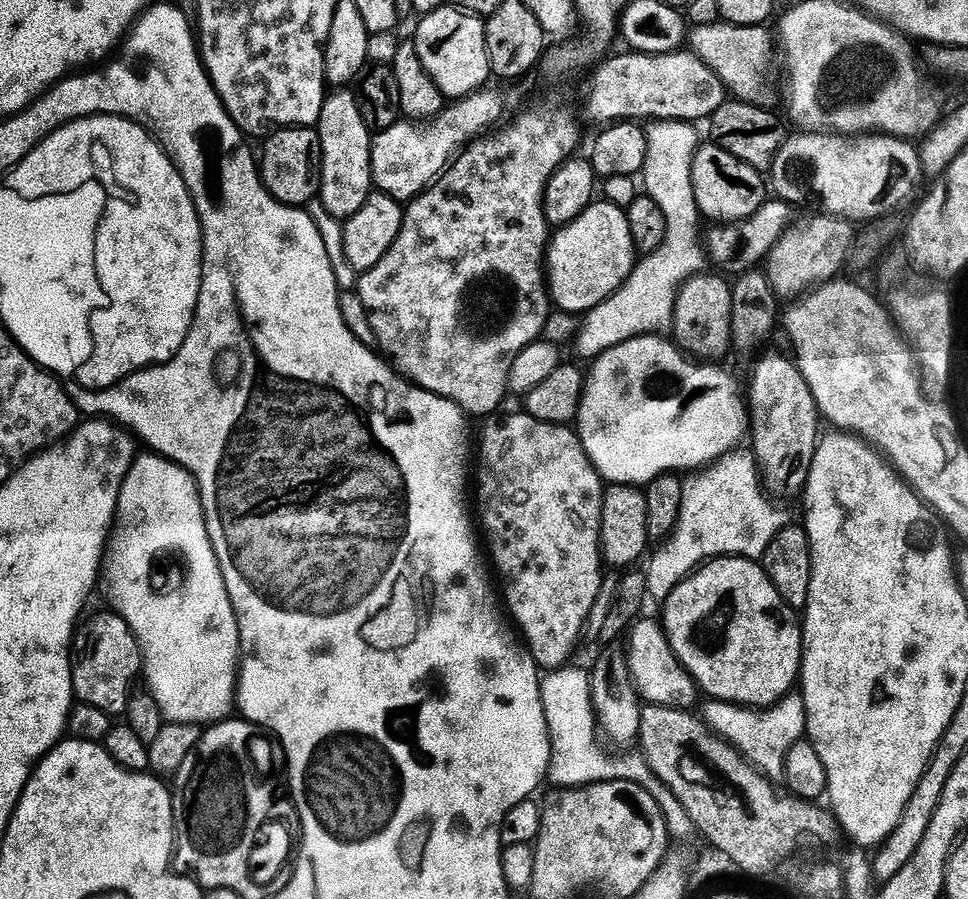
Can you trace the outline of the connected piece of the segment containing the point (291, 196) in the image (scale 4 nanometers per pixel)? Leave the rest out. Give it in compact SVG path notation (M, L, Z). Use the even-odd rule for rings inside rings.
M281 128L273 131L264 144L264 172L262 179L268 193L280 204L308 206L320 195L322 170L322 142L319 131L311 128Z

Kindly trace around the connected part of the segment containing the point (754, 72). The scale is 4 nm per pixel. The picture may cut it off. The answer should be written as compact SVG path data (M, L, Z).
M727 22L695 26L690 32L690 48L699 60L720 75L721 82L735 99L764 105L776 96L776 52L778 56L777 41L766 29L764 26Z

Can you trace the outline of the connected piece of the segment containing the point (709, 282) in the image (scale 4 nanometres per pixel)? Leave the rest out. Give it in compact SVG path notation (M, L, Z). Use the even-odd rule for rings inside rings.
M701 274L692 277L676 299L676 314L672 320L675 343L689 357L700 362L720 362L732 342L732 289L720 276Z

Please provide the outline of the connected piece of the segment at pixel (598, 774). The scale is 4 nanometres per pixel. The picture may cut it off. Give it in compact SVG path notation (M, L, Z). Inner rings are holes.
M565 666L552 671L541 679L540 697L544 703L544 713L548 723L548 736L552 739L552 761L548 763L548 776L561 789L579 788L585 784L600 784L604 780L621 779L620 764L616 760L608 760L608 756L596 745L598 721L596 708L592 705L592 682L587 671Z

